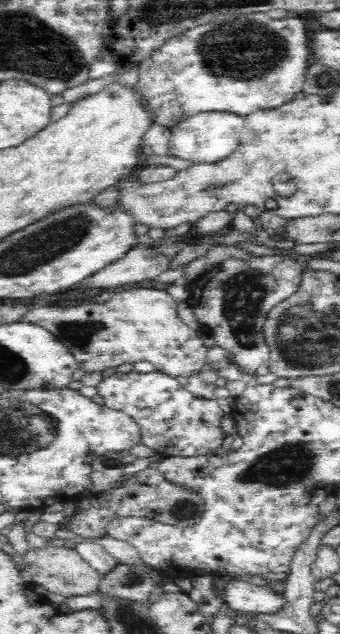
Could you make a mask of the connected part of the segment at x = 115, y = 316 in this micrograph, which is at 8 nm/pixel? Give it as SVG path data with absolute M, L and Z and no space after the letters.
M137 287L115 293L106 303L87 301L81 305L33 307L21 320L48 329L74 355L78 369L86 372L148 361L161 373L189 378L206 369L208 349L199 338L202 330L191 329L179 318L177 304L163 289Z

